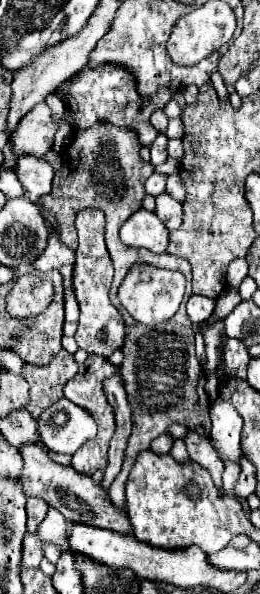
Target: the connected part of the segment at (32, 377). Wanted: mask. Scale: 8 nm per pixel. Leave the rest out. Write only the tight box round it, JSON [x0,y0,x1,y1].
[22,350,78,418]

